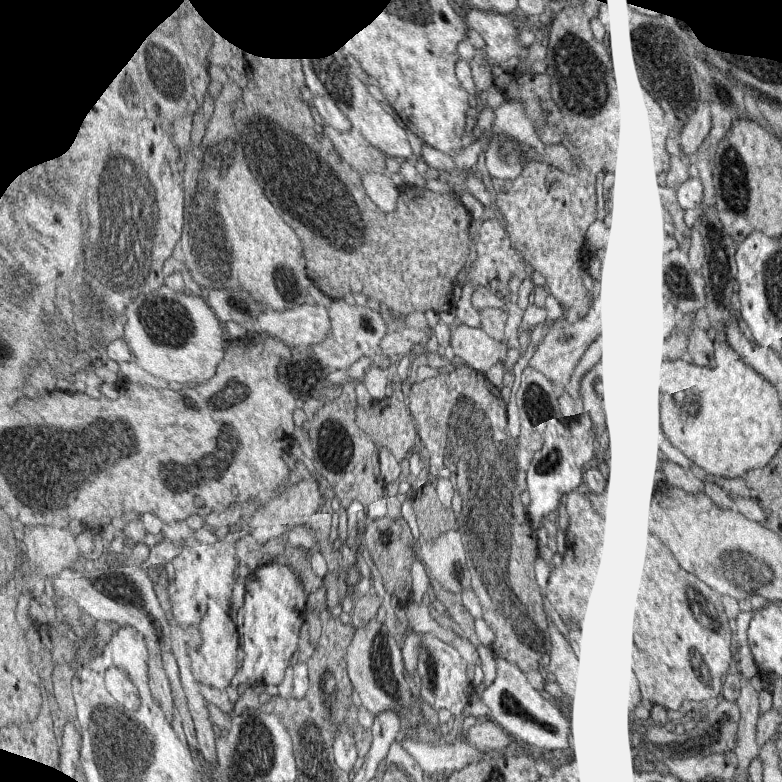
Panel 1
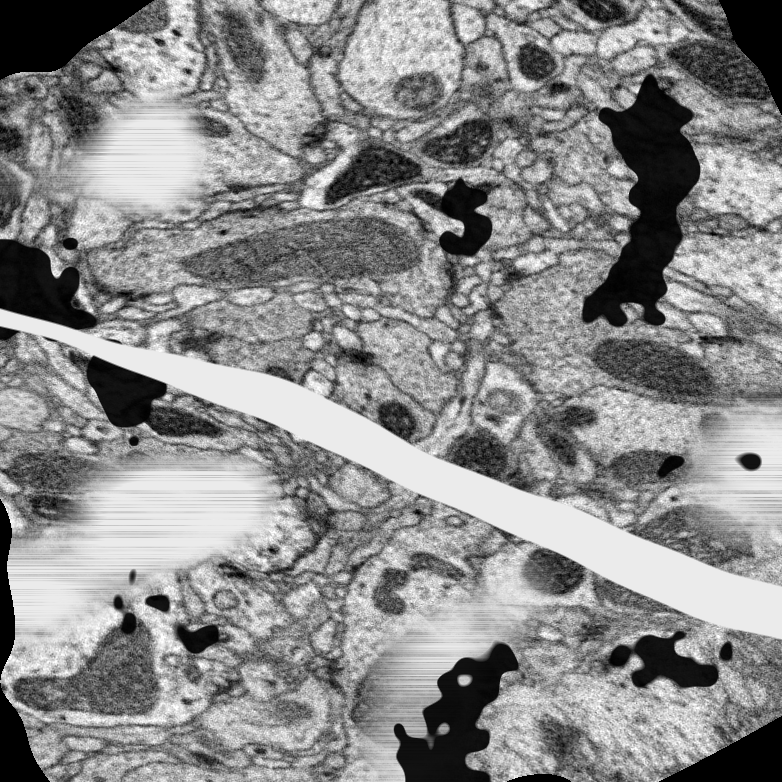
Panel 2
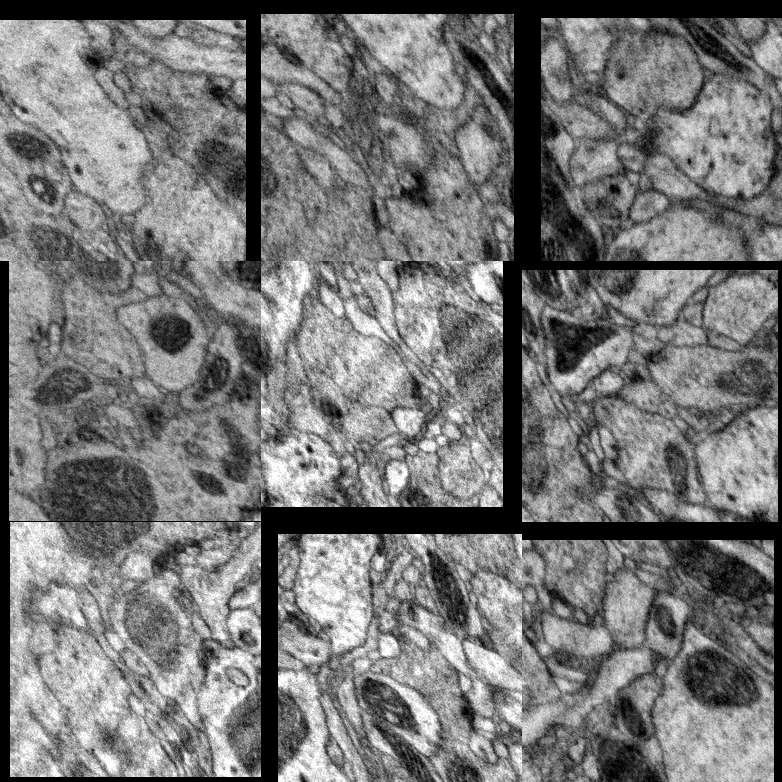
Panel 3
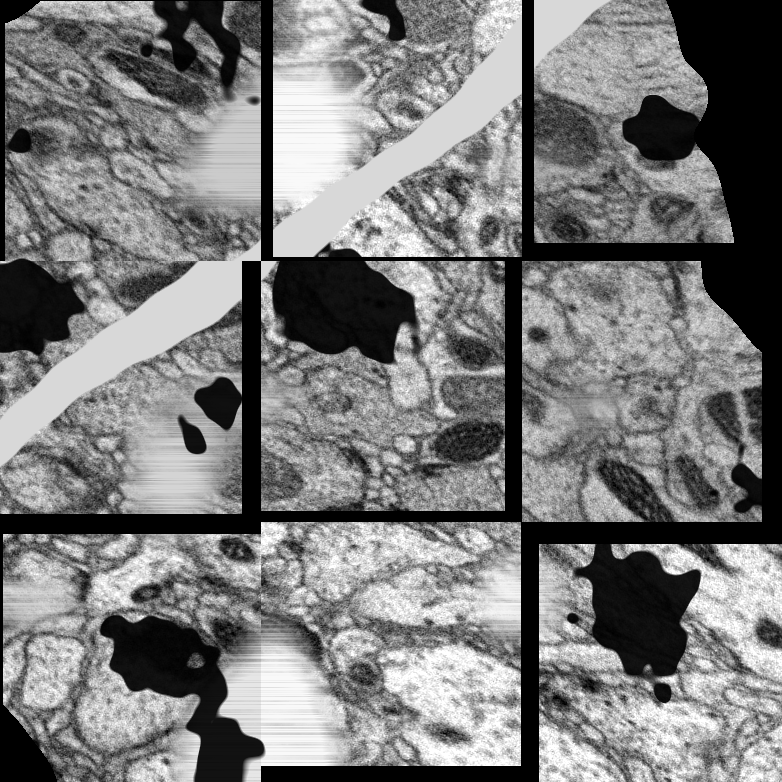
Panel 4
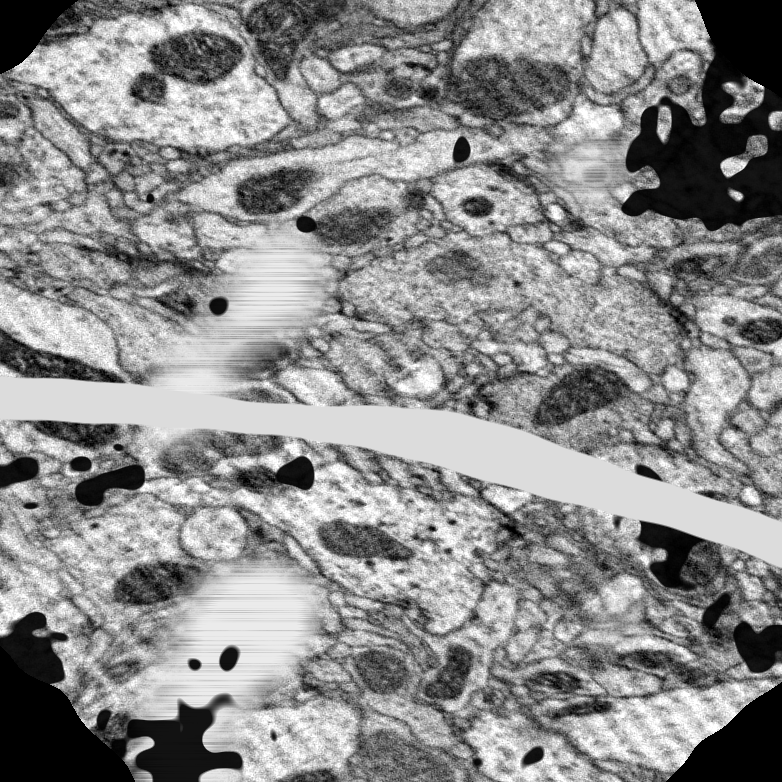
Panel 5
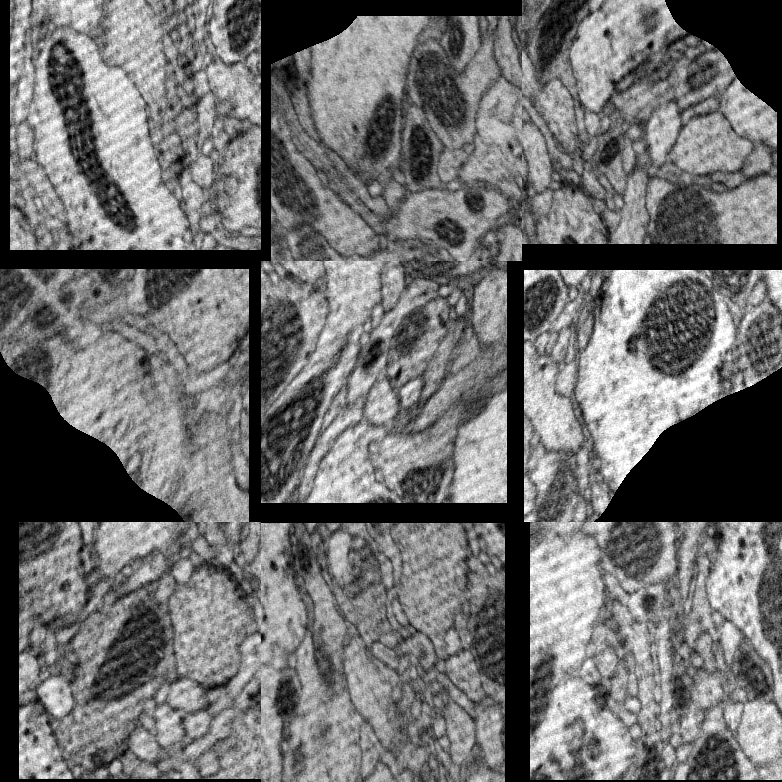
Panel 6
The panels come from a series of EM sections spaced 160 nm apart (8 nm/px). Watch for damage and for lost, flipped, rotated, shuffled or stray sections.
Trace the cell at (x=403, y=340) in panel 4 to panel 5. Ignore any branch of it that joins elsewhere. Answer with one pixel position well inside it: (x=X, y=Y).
(x=399, y=546)

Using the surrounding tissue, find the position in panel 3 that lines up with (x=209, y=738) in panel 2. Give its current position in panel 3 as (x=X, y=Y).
(x=160, y=693)

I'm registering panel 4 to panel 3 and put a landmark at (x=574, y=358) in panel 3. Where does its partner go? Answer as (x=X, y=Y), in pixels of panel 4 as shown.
(x=187, y=543)

